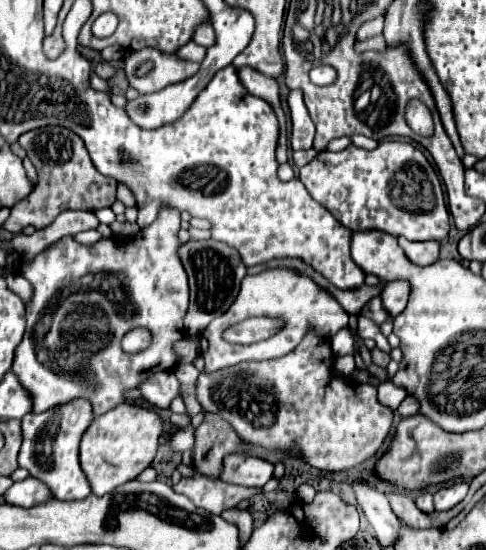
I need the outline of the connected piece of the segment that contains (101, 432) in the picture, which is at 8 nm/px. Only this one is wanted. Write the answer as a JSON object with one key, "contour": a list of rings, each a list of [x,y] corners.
{"contour":[[[124,401],[122,405],[106,411],[102,417],[96,417],[80,443],[80,463],[92,485],[92,493],[102,497],[114,491],[118,485],[136,479],[146,467],[150,467],[156,457],[162,431],[164,421],[150,405]]]}

